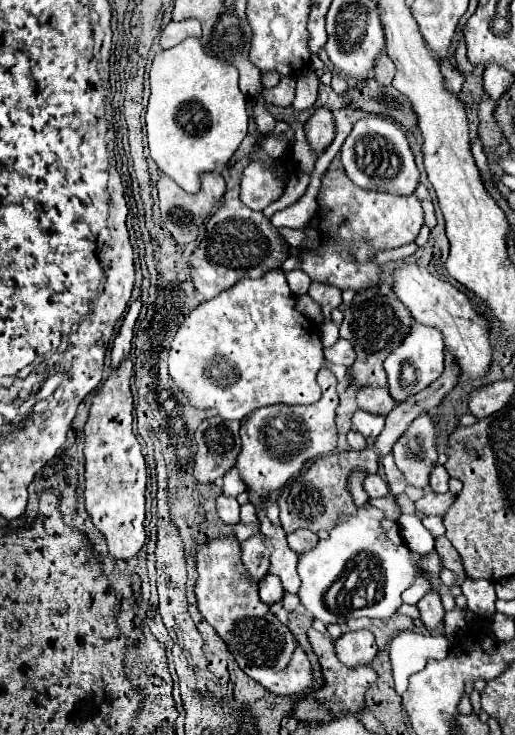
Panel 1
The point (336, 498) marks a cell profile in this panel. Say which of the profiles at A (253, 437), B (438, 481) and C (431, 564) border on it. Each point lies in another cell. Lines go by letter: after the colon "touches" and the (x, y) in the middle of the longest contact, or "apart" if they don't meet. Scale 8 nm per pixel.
A: touches (306, 465)
B: apart
C: apart

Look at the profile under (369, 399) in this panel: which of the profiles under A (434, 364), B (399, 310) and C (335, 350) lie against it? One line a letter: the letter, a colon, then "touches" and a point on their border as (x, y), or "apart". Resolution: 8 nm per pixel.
A: touches (392, 395)
B: touches (372, 386)
C: apart

